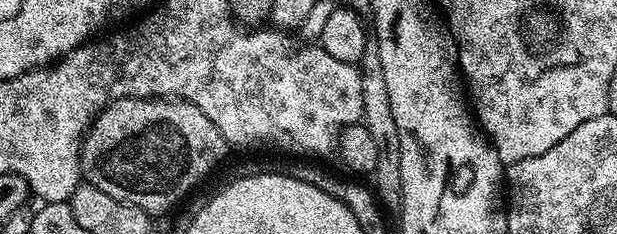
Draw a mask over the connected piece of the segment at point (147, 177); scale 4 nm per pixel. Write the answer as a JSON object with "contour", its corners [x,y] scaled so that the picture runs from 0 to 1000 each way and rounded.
{"contour":[[[199,415],[180,432],[143,547],[133,624],[133,722],[141,769],[159,816],[185,833],[198,868],[211,868],[241,919],[266,919],[323,782],[344,739],[344,718],[373,650],[363,564],[318,449],[269,415]]]}

